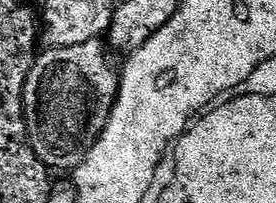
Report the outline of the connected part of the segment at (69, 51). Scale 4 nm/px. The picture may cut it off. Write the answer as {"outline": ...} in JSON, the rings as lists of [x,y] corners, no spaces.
{"outline":[[[102,40],[64,49],[48,48],[43,52],[36,56],[35,66],[28,71],[25,83],[23,110],[27,116],[27,134],[33,151],[46,163],[48,170],[73,171],[86,159],[89,151],[93,151],[93,147],[105,131],[111,108],[115,106],[115,96],[119,94],[121,81],[117,76],[117,67],[115,71],[115,65],[111,62],[112,54]]]}

